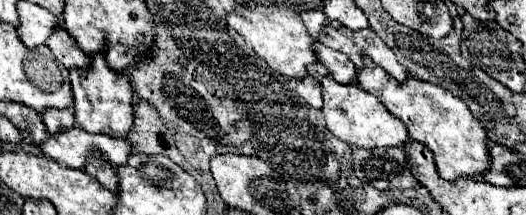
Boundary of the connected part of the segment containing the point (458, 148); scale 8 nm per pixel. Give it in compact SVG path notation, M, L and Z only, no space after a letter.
M368 58L364 60L364 70L358 72L358 82L360 88L374 94L388 108L388 112L392 112L406 124L412 140L422 142L426 148L432 150L438 174L442 178L450 182L454 182L454 178L482 178L484 172L490 168L486 130L472 116L468 106L448 90L416 78L398 84L380 66L370 64Z

